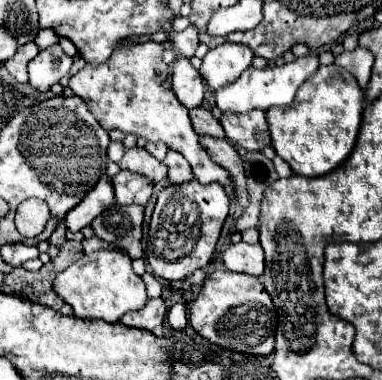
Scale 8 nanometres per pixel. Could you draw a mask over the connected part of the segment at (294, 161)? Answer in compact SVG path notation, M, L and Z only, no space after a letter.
M322 65L298 89L294 103L266 111L272 147L290 165L292 173L306 177L326 175L342 165L342 159L348 159L358 137L362 107L364 91L358 87L354 77L338 65Z

